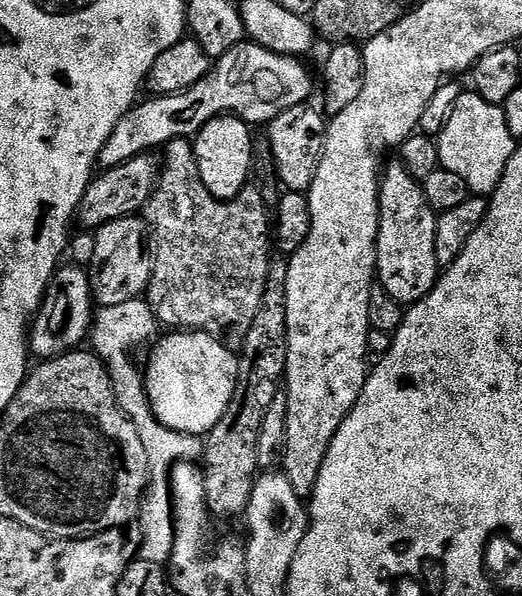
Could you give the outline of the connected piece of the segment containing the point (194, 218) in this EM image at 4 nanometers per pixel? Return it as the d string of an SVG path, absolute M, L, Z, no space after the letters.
M190 140L170 141L162 153L163 161L161 157L159 183L155 186L145 210L145 220L151 227L155 250L155 266L145 299L150 303L151 310L155 312L155 318L159 321L160 326L166 327L168 330L207 333L213 339L220 341L222 345L228 347L242 346L245 335L249 335L249 327L253 327L253 319L257 316L257 307L261 307L261 299L265 295L265 287L267 286L269 267L273 260L273 254L271 254L271 249L273 253L273 221L269 216L268 202L263 199L263 189L248 187L241 190L231 201L218 201L209 191L209 187L205 187L205 183L201 179L201 171L197 167L197 159L195 158L195 147Z

